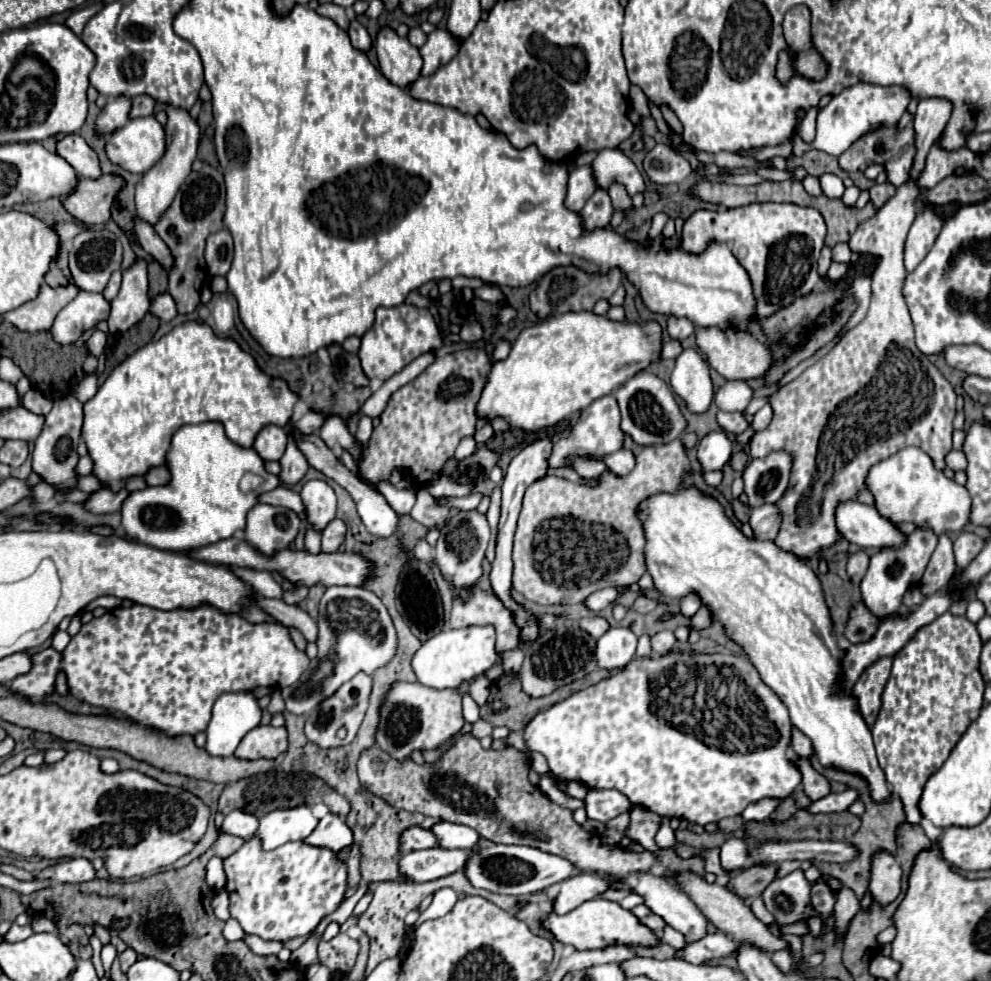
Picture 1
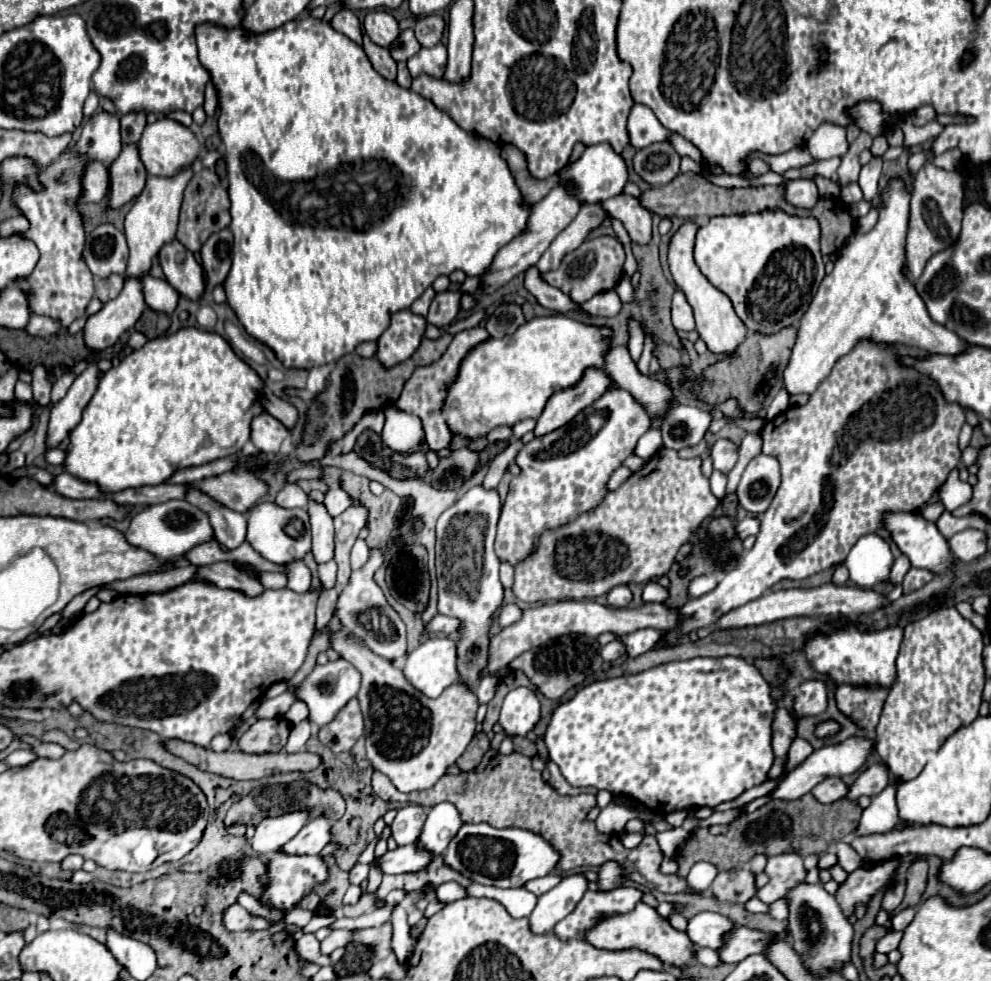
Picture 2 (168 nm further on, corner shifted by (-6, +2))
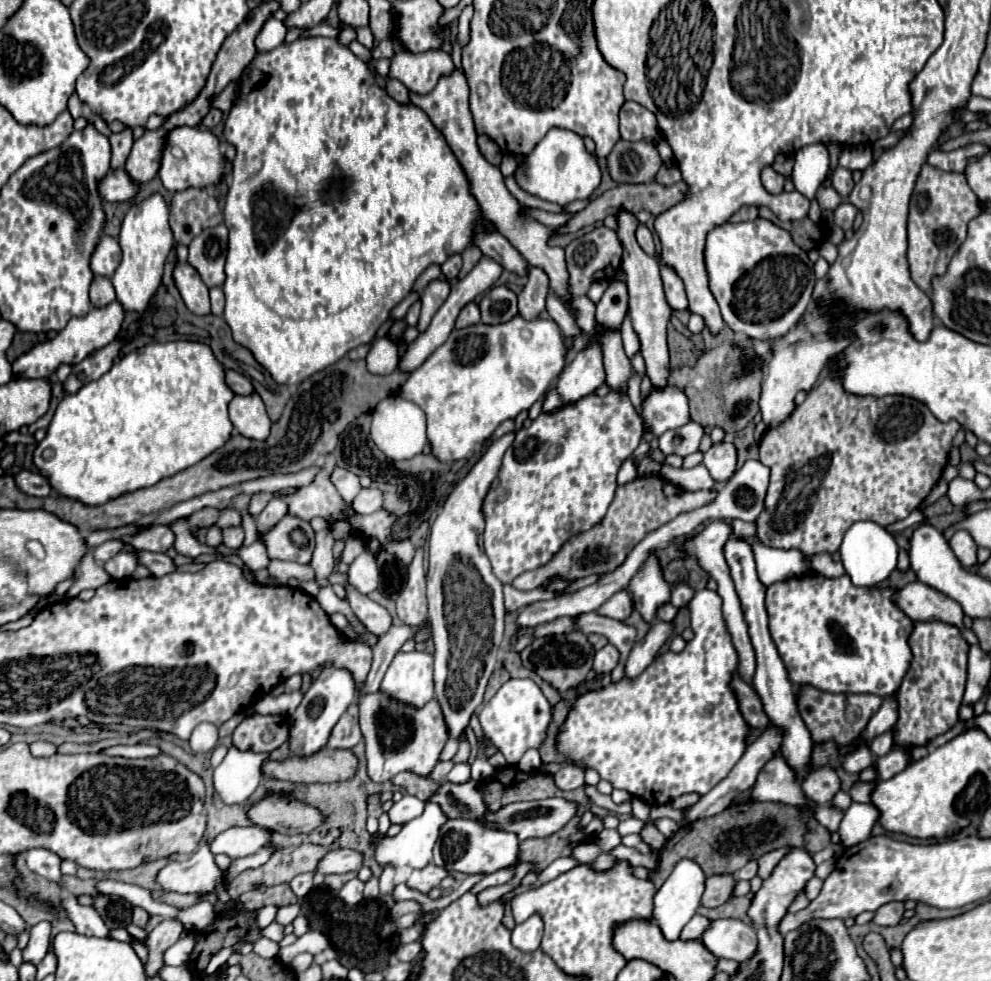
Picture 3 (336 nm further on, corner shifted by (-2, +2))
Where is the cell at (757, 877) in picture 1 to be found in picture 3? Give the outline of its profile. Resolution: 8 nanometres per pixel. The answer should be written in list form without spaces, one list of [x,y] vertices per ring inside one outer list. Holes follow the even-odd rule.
[[[717,874],[717,876],[707,876],[705,880],[705,894],[701,904],[707,908],[717,908],[725,904],[729,898],[733,898],[733,888],[735,888],[735,878],[731,874]]]

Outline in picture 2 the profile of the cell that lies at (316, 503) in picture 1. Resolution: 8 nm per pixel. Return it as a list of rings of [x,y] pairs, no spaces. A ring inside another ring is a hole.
[[[309,502],[309,516],[311,516],[311,532],[313,532],[313,558],[317,564],[329,562],[335,556],[335,532],[333,532],[333,518],[327,514],[323,504]]]

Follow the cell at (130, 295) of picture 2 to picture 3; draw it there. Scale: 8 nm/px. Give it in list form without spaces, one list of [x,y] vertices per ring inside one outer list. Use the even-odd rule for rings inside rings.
[[[115,300],[103,308],[91,308],[89,314],[85,314],[85,316],[71,318],[67,328],[63,328],[53,340],[37,344],[31,352],[19,356],[13,362],[13,374],[17,378],[45,378],[45,376],[53,376],[59,364],[79,364],[89,354],[105,348],[107,344],[111,344],[117,338],[123,318],[125,318],[125,308],[121,306],[119,300]]]

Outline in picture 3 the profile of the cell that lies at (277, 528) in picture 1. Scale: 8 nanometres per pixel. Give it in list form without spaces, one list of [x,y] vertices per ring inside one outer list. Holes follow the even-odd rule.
[[[285,514],[267,532],[259,532],[257,540],[267,548],[271,560],[293,560],[307,564],[313,552],[313,528],[299,516]]]

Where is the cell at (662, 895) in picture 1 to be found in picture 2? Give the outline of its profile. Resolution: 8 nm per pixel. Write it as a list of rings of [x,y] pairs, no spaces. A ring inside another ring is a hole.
[[[705,912],[689,920],[687,934],[697,946],[719,950],[723,946],[723,936],[735,928],[735,922],[727,916]]]

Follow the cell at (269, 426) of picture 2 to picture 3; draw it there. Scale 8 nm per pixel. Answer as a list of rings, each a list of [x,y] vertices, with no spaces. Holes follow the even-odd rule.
[[[235,396],[229,404],[229,418],[233,426],[251,440],[267,440],[271,434],[271,418],[267,416],[265,404],[255,396]]]

